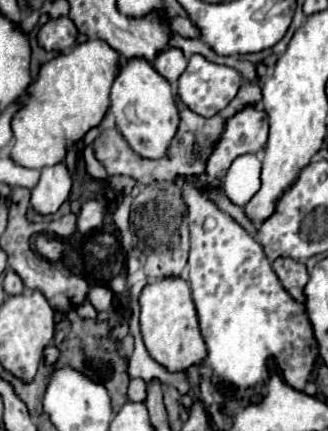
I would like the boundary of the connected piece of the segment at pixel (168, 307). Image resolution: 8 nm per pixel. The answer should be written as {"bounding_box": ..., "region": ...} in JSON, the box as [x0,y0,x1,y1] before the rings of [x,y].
{"bounding_box":[139,277,207,371],"region":[[[161,277],[149,281],[139,295],[139,307],[143,343],[157,363],[165,365],[169,371],[181,371],[201,363],[207,357],[205,341],[199,333],[197,311],[191,299],[191,287],[183,277]]]}

